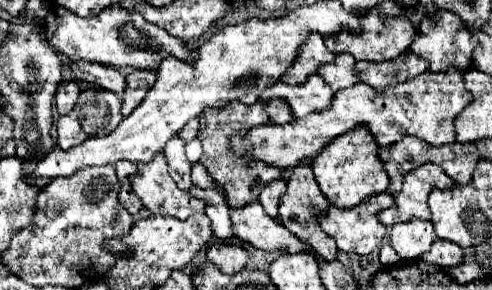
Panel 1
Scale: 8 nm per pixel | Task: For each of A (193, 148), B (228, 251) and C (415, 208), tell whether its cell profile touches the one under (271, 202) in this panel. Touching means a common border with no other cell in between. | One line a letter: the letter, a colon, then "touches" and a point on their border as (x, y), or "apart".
A: apart
B: apart
C: apart

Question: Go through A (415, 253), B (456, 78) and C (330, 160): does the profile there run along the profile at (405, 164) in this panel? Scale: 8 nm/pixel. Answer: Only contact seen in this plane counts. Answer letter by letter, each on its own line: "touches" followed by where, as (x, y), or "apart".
A: apart
B: touches (410, 136)
C: touches (386, 174)

